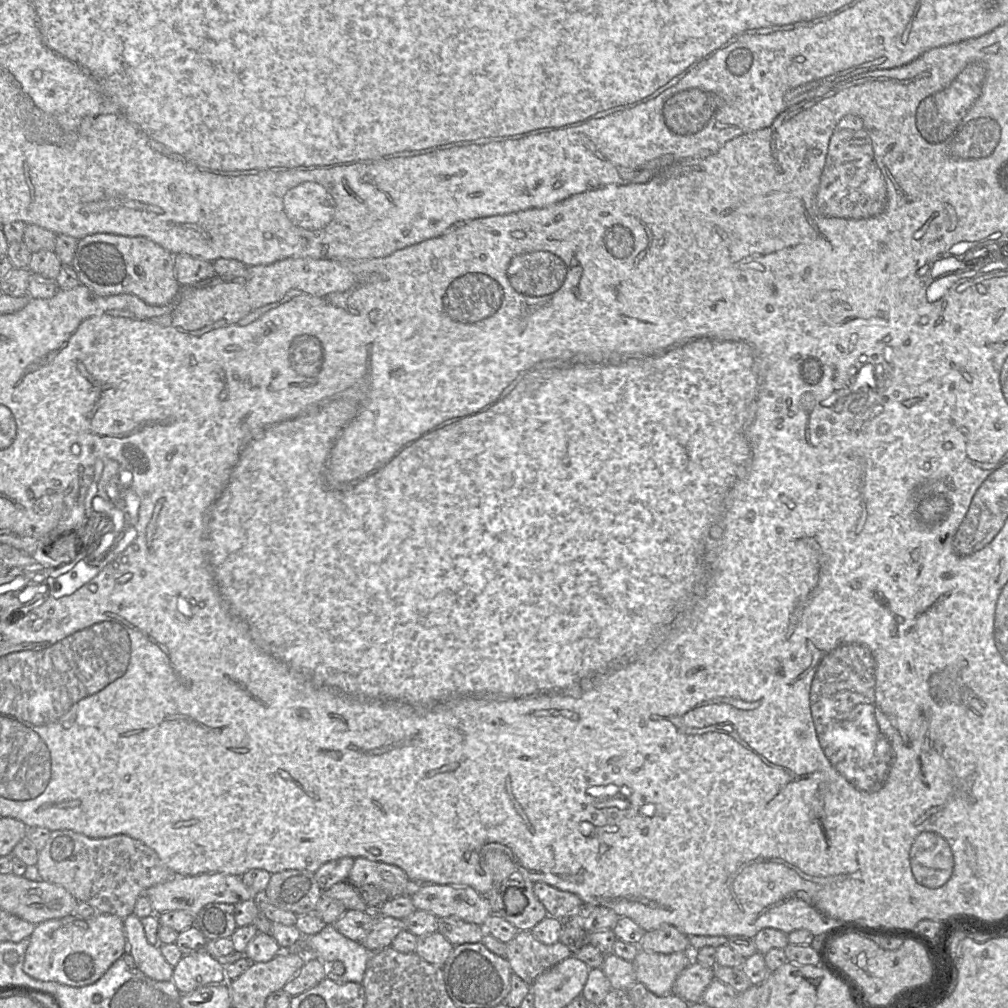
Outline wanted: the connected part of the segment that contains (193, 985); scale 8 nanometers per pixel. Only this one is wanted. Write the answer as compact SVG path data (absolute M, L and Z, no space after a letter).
M208 952L183 955L173 968L171 981L181 994L226 981L225 967Z

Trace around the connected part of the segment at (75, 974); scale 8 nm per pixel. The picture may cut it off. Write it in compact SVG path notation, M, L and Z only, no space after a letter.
M103 913L89 918L73 914L35 925L25 952L23 970L37 980L82 987L99 980L124 953L129 953L129 947L123 919Z

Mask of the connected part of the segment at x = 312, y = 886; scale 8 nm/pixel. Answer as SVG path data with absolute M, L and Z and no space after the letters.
M289 869L273 873L260 897L279 908L303 915L314 913L322 891L314 872Z

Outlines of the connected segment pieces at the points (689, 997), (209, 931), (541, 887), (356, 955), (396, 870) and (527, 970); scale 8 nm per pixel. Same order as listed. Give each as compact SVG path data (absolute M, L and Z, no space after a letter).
M693 961L676 978L672 994L689 1004L702 1002L702 995L714 979L713 969Z
M211 903L205 905L194 918L194 926L207 941L230 938L237 929L234 917L234 905Z
M534 882L533 890L548 915L559 920L583 904L577 895L559 890L544 882Z
M325 925L318 933L302 935L290 948L282 952L297 952L308 957L315 957L329 965L341 961L345 966L343 975L336 975L329 968L326 977L336 983L361 983L364 978L366 964L374 952L357 941L341 934L333 925Z
M357 857L354 858L347 881L354 887L374 886L391 899L403 894L409 878L405 871L396 865Z
M518 931L506 943L505 958L512 973L530 986L537 977L571 955L570 950L560 941L545 945L535 939L530 931Z

